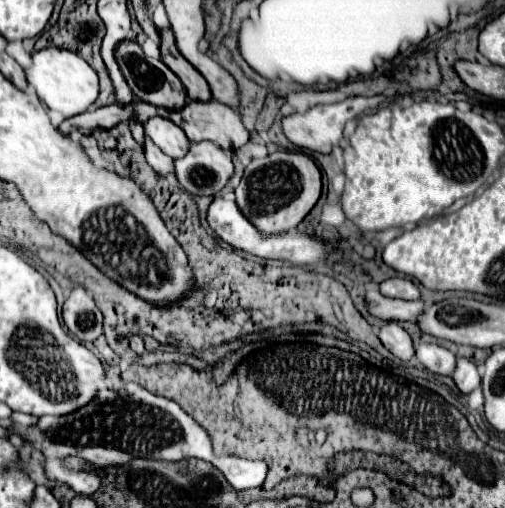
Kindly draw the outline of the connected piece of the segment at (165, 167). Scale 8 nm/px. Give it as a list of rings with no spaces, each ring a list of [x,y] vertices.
[[[145,137],[145,159],[147,163],[161,175],[171,179],[171,183],[175,183],[175,171],[173,171],[173,161],[171,157],[167,157],[159,147],[155,147],[147,137]]]

